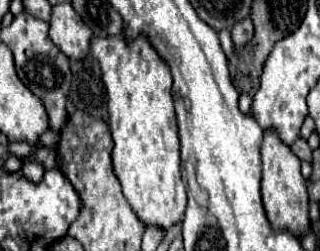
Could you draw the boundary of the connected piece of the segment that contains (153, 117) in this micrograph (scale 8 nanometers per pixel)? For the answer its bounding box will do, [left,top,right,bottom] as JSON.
[90,35,186,233]

